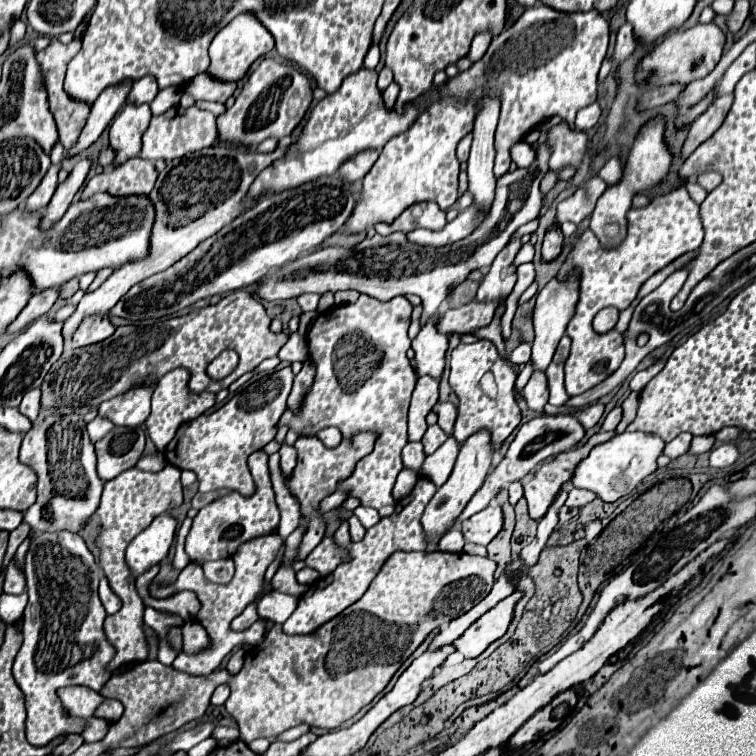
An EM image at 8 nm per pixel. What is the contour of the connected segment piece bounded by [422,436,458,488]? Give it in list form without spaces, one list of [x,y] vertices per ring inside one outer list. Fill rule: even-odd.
[[[452,436],[434,452],[430,454],[426,460],[424,460],[424,466],[422,466],[422,474],[434,482],[436,488],[440,488],[444,484],[444,480],[448,480],[452,468],[454,468],[454,462],[456,462],[456,456],[458,456],[458,444],[456,440],[452,440]]]

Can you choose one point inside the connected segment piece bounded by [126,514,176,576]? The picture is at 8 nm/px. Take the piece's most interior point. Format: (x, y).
(151, 545)

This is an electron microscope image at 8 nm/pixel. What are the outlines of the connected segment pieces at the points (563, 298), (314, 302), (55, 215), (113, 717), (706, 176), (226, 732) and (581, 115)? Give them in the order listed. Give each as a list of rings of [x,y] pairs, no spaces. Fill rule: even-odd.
[[[574,272],[568,276],[566,282],[560,282],[560,280],[554,278],[554,280],[548,282],[546,288],[542,288],[538,292],[538,296],[536,296],[536,310],[534,310],[536,338],[532,342],[532,356],[530,356],[530,362],[532,362],[534,370],[544,372],[550,366],[554,350],[556,350],[560,338],[564,336],[566,324],[572,318],[572,312],[576,308],[576,300],[578,300],[578,278],[576,278]]]
[[[308,293],[303,294],[297,298],[298,304],[301,308],[302,312],[308,312],[316,310],[318,307],[318,303],[320,300],[321,295]]]
[[[88,158],[80,160],[74,166],[74,170],[70,172],[70,176],[56,188],[50,204],[46,206],[46,212],[44,212],[44,218],[42,218],[42,228],[50,228],[56,220],[60,220],[64,216],[64,212],[72,204],[74,196],[80,192],[90,168],[92,168],[92,160],[88,160]]]
[[[106,698],[106,700],[96,708],[94,716],[96,716],[96,718],[104,718],[106,722],[114,724],[116,720],[120,720],[122,712],[124,712],[124,706],[122,706],[118,700],[110,700],[110,698]]]
[[[704,172],[704,174],[698,176],[698,184],[702,188],[706,188],[708,192],[712,192],[720,182],[722,182],[722,176],[718,172]]]
[[[216,726],[212,732],[212,738],[218,742],[218,746],[230,746],[232,742],[238,740],[238,730],[226,728],[226,726]]]
[[[594,102],[576,114],[576,128],[578,130],[592,130],[600,124],[600,116],[602,116],[602,108],[598,106],[598,102]]]

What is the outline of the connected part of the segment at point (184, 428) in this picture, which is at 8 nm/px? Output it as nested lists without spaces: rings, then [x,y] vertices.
[[[290,366],[254,376],[240,392],[236,392],[222,408],[204,412],[202,416],[184,422],[174,440],[166,446],[164,458],[180,470],[192,470],[198,476],[200,492],[232,488],[242,496],[254,494],[254,480],[248,472],[248,456],[262,450],[278,432],[278,420],[286,410],[286,400],[292,390],[294,372]]]

